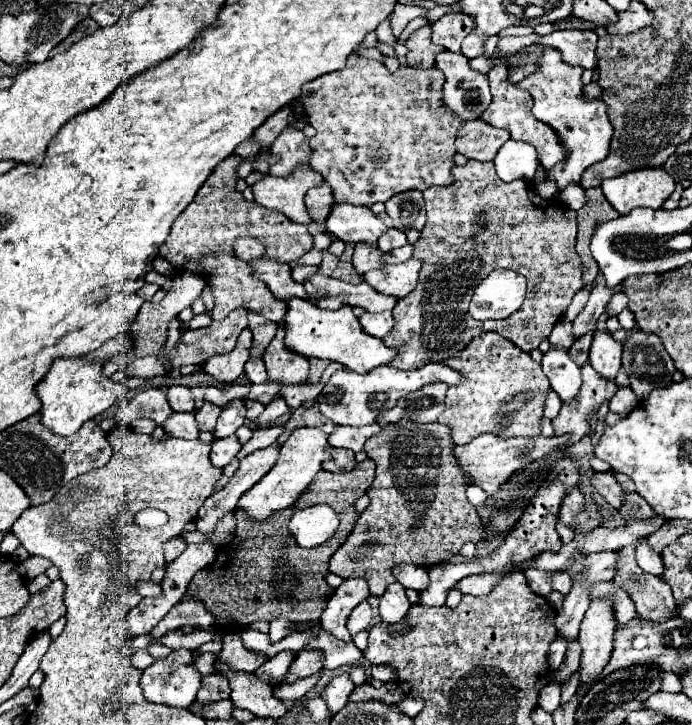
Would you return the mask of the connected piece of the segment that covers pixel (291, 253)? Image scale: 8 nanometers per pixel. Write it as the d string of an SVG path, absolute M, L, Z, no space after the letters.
M229 156L223 164L219 164L219 168L215 168L215 172L205 180L199 194L195 194L191 206L187 206L173 222L173 228L167 240L161 244L159 254L167 262L171 262L177 270L189 270L207 278L215 296L215 310L213 310L215 316L211 316L213 320L223 320L231 310L243 306L249 310L257 310L267 320L283 322L287 304L271 296L271 290L259 280L255 280L255 276L251 276L247 262L233 256L233 240L243 232L251 232L255 234L257 240L263 240L263 244L267 246L263 258L293 262L311 250L313 238L305 226L295 224L281 212L263 208L261 204L255 202L247 202L235 190L237 182L235 168L239 164L241 158Z

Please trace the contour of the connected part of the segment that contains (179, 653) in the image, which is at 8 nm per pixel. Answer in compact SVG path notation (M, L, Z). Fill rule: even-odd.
M179 648L179 650L173 650L169 658L155 660L153 666L143 670L141 688L143 688L143 696L153 704L163 704L171 708L189 708L195 700L197 690L201 688L201 674L195 668L193 654L185 648Z

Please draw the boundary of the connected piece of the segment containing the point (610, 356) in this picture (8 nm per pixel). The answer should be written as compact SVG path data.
M597 330L591 352L589 352L589 364L605 380L615 380L615 376L621 368L621 352L623 352L621 342L613 340L609 332Z

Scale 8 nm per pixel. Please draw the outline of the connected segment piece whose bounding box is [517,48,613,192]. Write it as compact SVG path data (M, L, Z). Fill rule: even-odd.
M547 48L547 52L543 52L543 56L539 58L539 72L527 76L517 84L531 92L535 100L533 116L539 122L551 126L557 132L559 142L565 146L565 160L545 172L545 176L557 184L559 192L569 184L577 184L581 174L591 164L603 160L609 154L609 142L613 136L613 126L607 118L607 106L601 100L585 100L581 96L581 72L583 70L579 66L563 62L559 52Z

